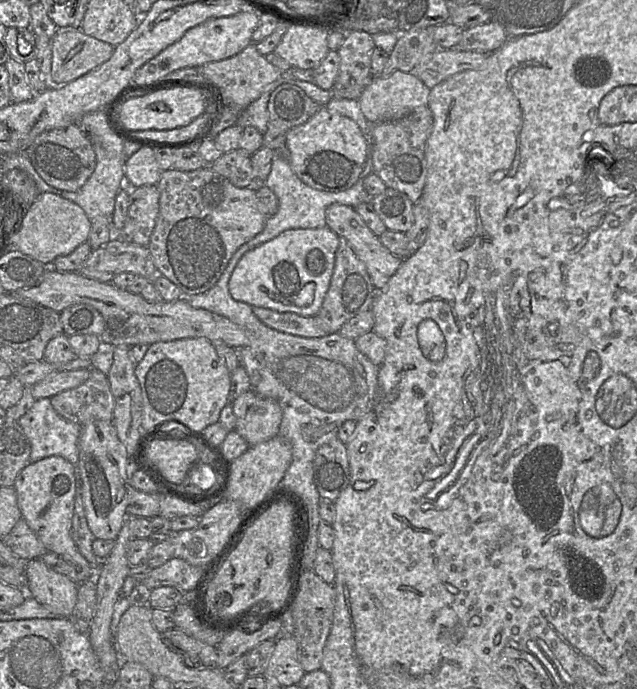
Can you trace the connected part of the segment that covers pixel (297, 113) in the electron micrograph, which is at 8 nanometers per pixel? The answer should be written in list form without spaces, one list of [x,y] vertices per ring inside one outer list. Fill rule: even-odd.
[[[283,83],[270,95],[268,125],[262,145],[272,150],[285,147],[286,135],[292,128],[304,124],[320,106],[298,86]]]

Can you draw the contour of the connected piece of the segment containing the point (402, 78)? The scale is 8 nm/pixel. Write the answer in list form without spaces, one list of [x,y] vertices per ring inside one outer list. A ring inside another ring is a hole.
[[[396,71],[386,77],[373,77],[358,102],[365,118],[371,123],[401,119],[415,109],[428,105],[430,89],[412,72]]]

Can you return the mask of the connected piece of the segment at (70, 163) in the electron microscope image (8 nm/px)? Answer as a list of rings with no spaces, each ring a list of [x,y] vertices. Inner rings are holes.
[[[79,125],[45,131],[26,148],[35,171],[50,186],[75,192],[89,179],[96,167],[96,153],[88,133]]]

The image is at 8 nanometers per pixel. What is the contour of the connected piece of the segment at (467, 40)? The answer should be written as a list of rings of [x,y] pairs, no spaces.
[[[496,21],[476,25],[465,29],[457,48],[461,50],[492,53],[499,49],[507,40],[503,26]]]

